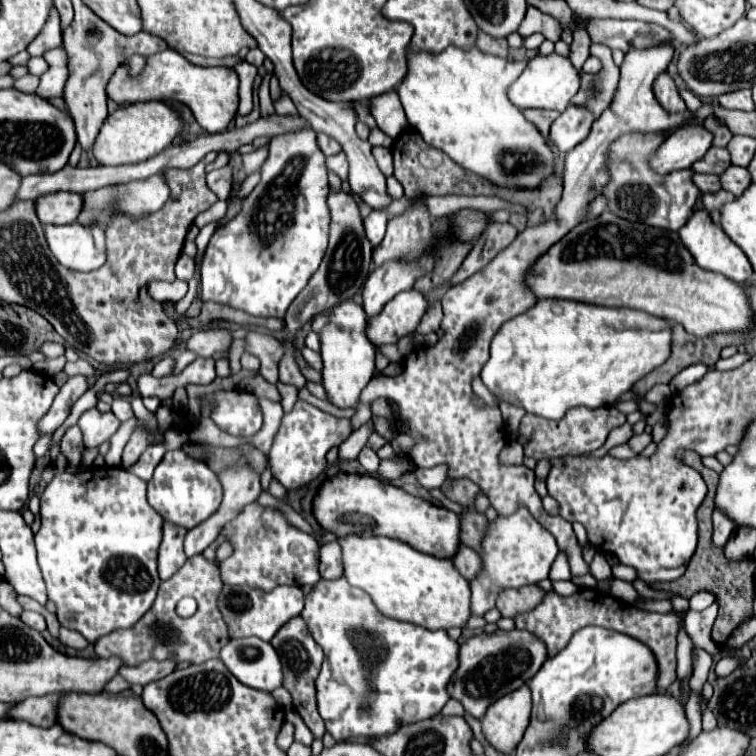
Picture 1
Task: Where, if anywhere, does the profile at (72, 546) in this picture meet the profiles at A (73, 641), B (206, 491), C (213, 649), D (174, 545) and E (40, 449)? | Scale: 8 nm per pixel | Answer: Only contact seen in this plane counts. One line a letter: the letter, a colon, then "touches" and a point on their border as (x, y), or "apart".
A: touches (78, 632)
B: touches (150, 504)
C: touches (137, 620)
D: touches (157, 564)
E: apart

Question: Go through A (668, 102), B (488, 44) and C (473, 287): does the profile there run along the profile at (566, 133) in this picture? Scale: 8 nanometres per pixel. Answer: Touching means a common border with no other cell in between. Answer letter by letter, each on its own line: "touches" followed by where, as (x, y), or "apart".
A: apart
B: apart
C: touches (582, 140)

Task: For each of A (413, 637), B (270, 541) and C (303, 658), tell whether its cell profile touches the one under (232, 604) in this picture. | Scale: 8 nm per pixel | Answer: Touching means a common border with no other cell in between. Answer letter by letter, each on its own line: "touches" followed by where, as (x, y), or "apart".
A: touches (303, 605)
B: touches (260, 589)
C: touches (282, 626)

